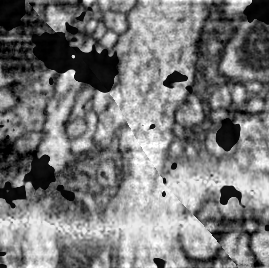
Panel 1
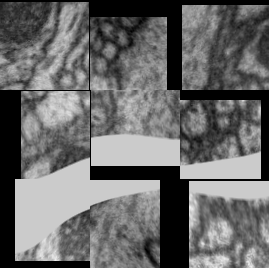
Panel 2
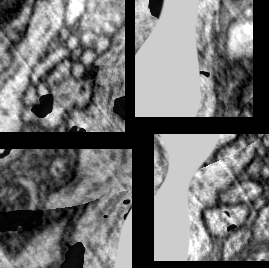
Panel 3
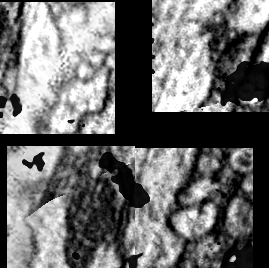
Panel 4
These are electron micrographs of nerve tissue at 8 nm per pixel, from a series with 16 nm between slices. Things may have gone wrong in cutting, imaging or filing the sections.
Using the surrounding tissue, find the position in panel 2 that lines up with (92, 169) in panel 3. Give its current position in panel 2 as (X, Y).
(128, 115)

